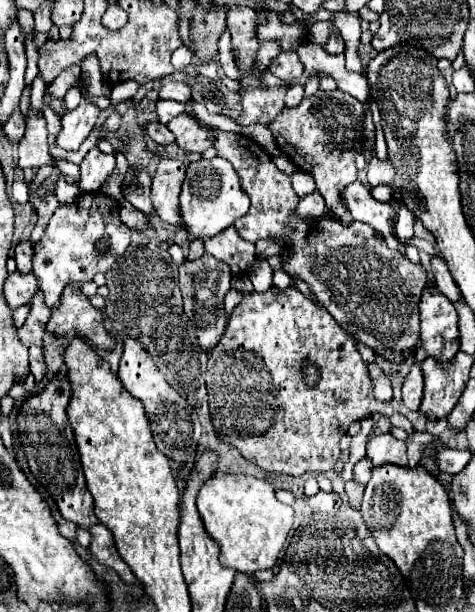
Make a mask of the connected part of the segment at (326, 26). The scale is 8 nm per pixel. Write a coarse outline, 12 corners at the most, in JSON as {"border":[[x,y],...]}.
{"border":[[332,21],[314,23],[308,32],[310,41],[324,47]]}

